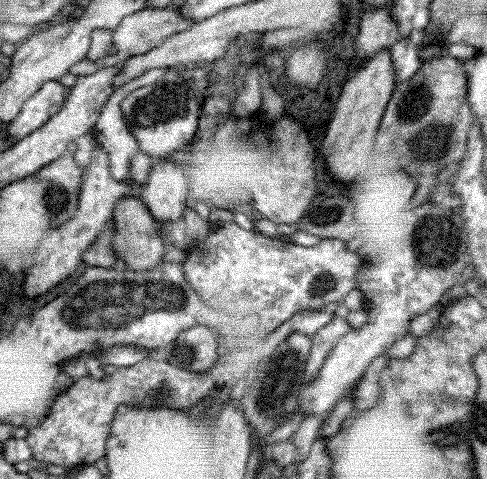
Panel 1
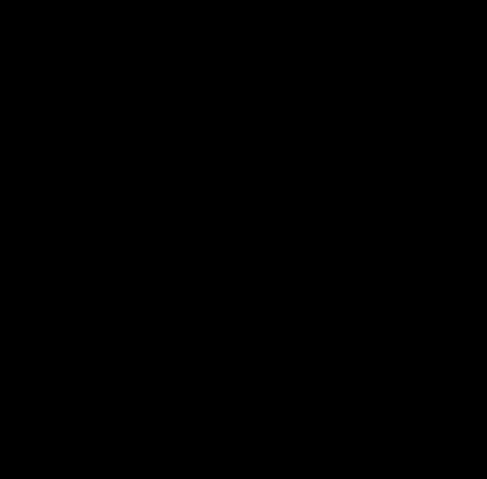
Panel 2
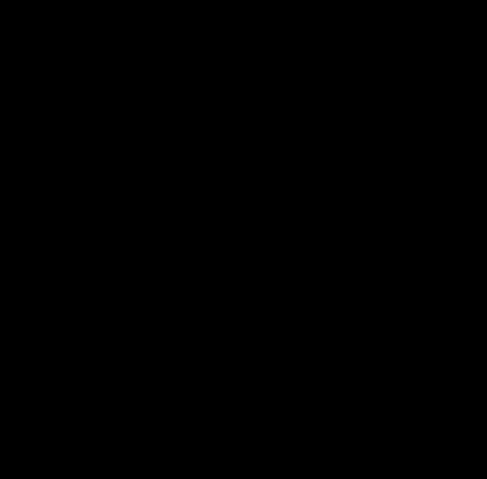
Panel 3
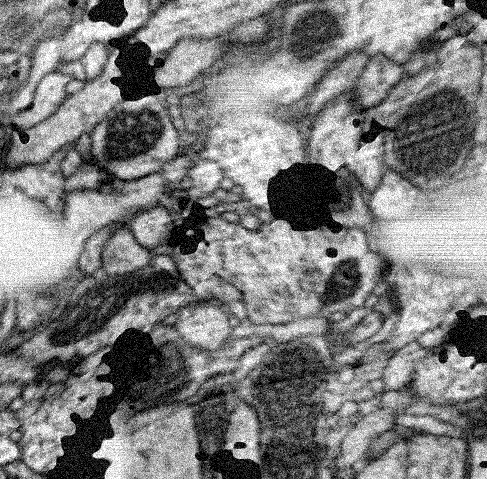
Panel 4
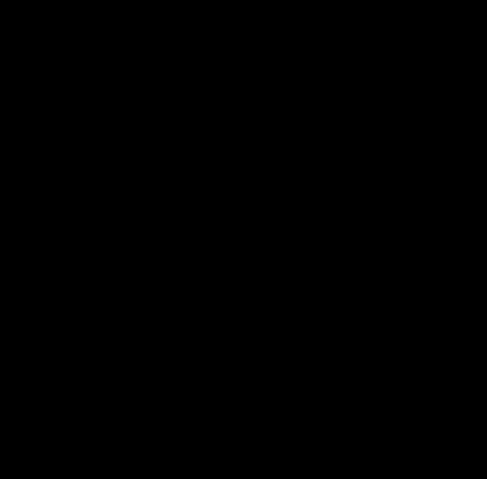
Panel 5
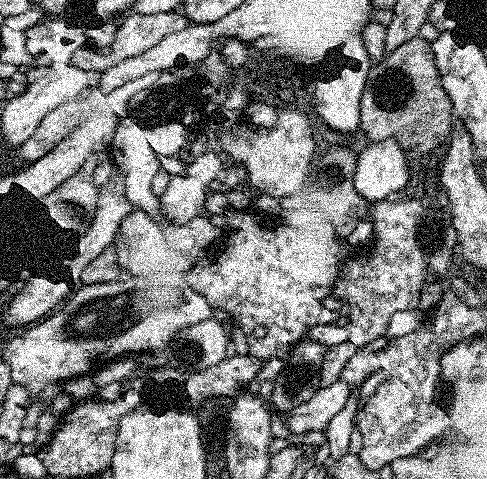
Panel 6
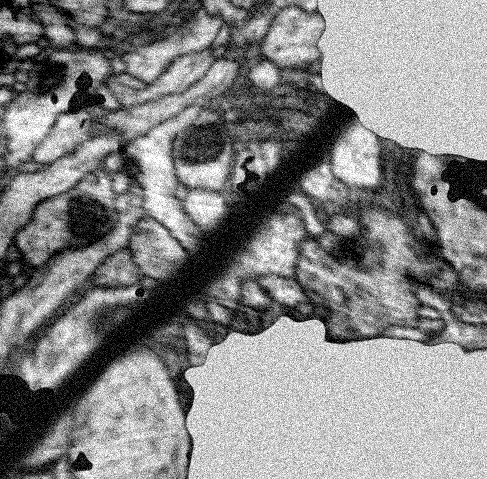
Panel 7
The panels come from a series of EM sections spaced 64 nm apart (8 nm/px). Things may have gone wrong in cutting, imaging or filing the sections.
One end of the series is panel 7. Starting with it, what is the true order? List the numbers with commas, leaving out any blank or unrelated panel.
7, 6, 1, 4

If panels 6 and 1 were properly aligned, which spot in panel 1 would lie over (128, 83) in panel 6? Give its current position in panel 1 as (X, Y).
(131, 83)

